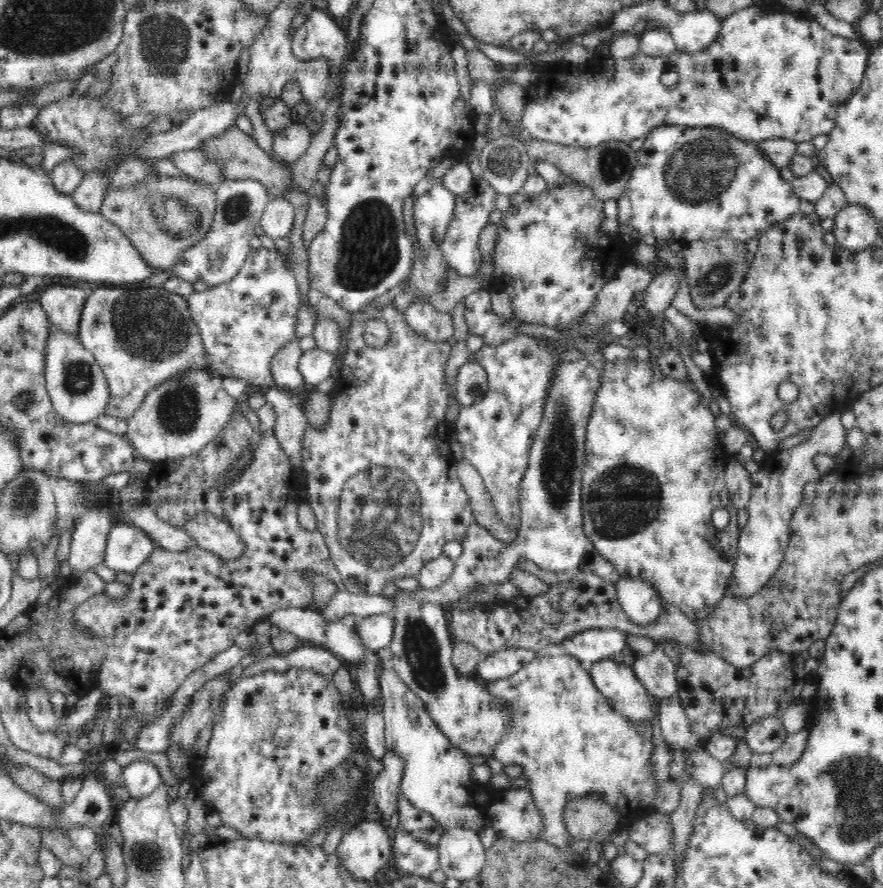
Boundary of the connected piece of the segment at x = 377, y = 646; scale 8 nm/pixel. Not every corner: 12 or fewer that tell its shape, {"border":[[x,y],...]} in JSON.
{"border":[[390,613],[363,617],[356,625],[374,654],[392,642]]}

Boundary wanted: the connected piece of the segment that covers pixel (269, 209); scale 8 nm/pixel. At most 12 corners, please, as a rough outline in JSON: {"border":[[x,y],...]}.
{"border":[[273,199],[260,226],[266,237],[289,237],[294,225],[292,203]]}

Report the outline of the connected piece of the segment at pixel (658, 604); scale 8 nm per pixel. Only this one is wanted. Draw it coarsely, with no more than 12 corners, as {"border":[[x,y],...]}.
{"border":[[620,576],[615,589],[630,622],[658,620],[663,604],[645,580]]}

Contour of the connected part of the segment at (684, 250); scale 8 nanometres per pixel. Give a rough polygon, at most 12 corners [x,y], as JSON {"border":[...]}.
{"border":[[730,237],[690,241],[685,260],[700,310],[726,306],[752,262]]}

